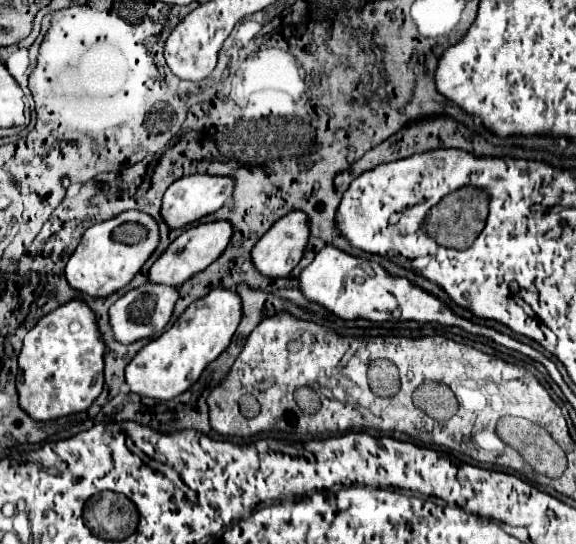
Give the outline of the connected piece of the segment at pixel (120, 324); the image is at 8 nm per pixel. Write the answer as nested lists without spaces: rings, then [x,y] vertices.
[[[145,283],[137,289],[125,293],[109,309],[109,325],[111,325],[115,341],[127,347],[141,339],[155,339],[169,323],[175,301],[177,301],[177,287],[167,287],[167,285]]]

